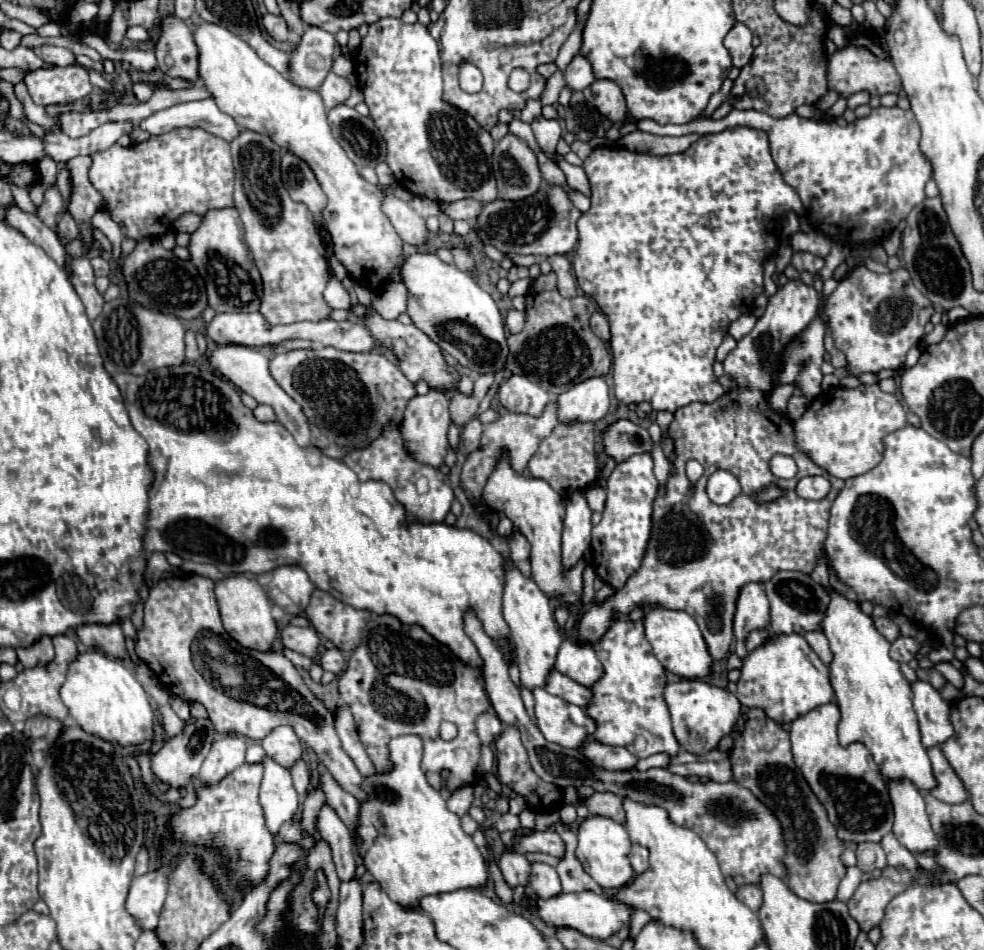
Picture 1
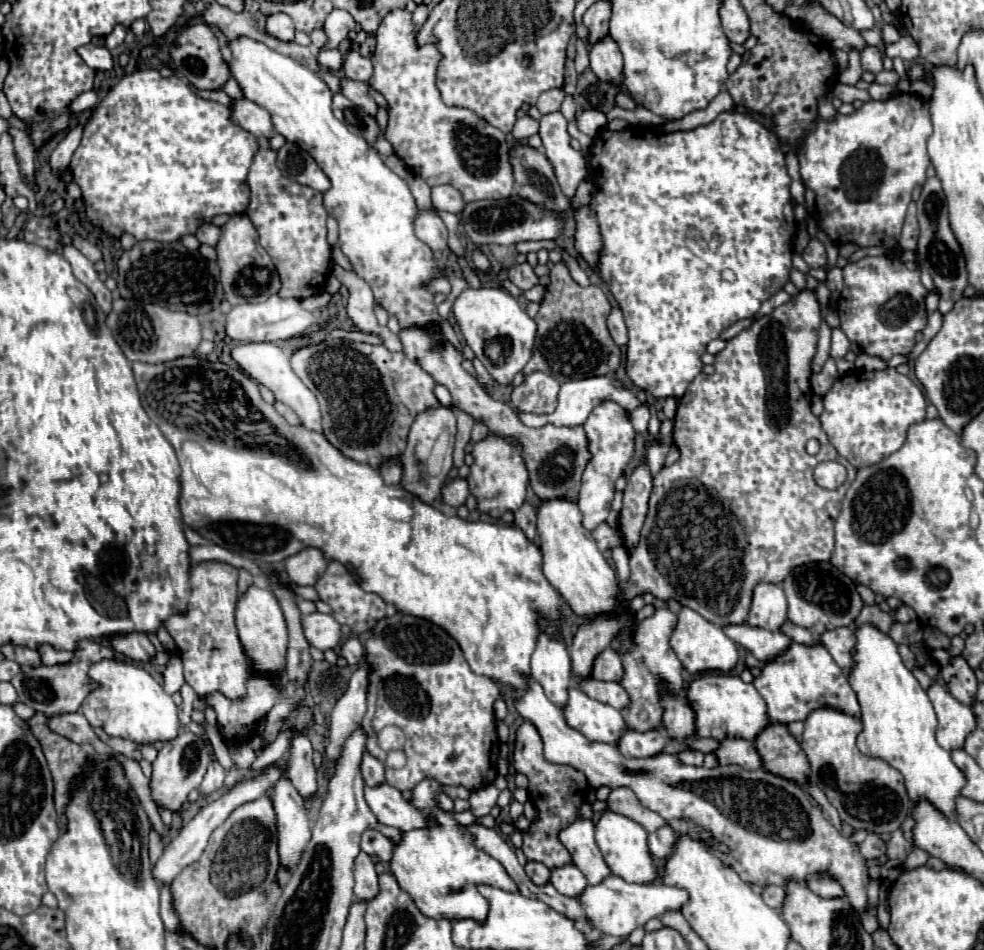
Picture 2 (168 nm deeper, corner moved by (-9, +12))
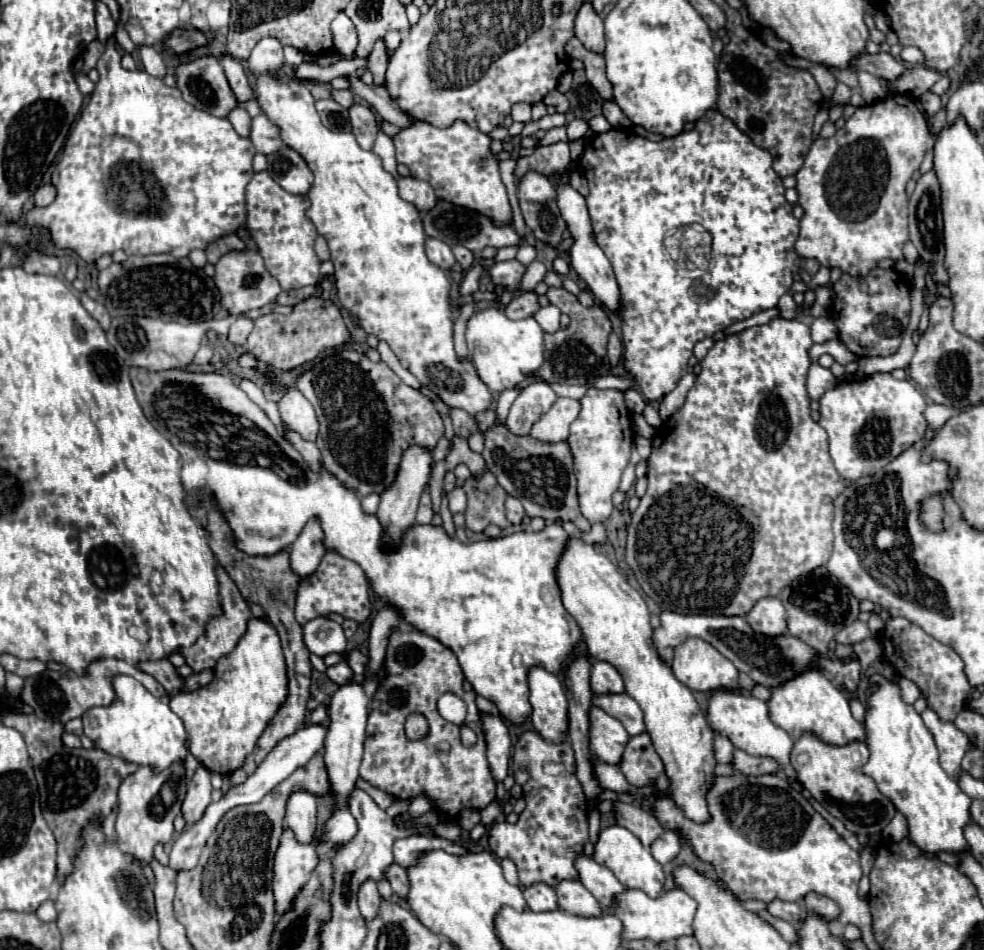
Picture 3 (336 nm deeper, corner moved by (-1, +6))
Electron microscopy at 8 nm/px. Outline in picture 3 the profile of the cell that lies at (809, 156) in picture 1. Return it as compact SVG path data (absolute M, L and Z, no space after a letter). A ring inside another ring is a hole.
M898 94L898 96L892 96L892 98L886 98L882 102L876 102L876 104L868 104L868 106L862 106L862 108L856 108L856 112L846 120L846 126L840 128L832 138L818 138L806 160L804 160L804 166L800 168L800 174L796 174L796 180L800 176L800 198L798 198L798 204L804 208L804 216L800 218L800 236L796 240L796 252L800 258L816 258L822 266L826 268L840 268L842 272L846 274L852 274L854 278L860 278L860 286L864 286L864 278L870 274L870 270L874 270L878 266L880 260L884 258L892 258L892 260L902 260L904 258L904 244L908 242L908 196L906 196L906 182L912 178L914 170L918 170L926 150L930 150L934 146L934 136L930 134L930 128L928 128L928 120L926 116L918 110L916 102L904 94Z

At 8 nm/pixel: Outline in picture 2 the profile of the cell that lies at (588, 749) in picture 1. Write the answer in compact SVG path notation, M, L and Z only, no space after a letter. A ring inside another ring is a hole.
M626 730L616 746L628 758L648 758L658 754L666 742L668 734L664 730L650 730L650 732Z

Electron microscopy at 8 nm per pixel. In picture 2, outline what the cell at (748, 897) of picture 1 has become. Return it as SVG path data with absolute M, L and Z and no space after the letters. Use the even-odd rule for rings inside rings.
M766 886L762 890L762 900L770 906L770 908L776 908L780 910L782 908L782 902L784 902L784 888L782 886Z

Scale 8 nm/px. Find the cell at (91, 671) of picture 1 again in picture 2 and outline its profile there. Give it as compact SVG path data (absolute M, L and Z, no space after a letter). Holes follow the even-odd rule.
M124 658L100 660L100 662L90 666L88 680L92 684L96 684L96 688L86 696L80 710L92 726L102 728L110 736L120 736L120 738L134 740L136 744L146 744L146 742L152 744L156 740L166 742L166 740L172 740L172 738L178 736L178 708L176 708L174 700L164 692L164 688L154 680L154 676L146 668L142 668L140 664L124 660Z

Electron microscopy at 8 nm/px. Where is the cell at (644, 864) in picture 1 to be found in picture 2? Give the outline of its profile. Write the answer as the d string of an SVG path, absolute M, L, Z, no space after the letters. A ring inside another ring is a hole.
M662 826L656 832L648 834L648 848L650 848L652 856L660 858L660 860L670 856L674 842L676 842L676 832L668 826Z

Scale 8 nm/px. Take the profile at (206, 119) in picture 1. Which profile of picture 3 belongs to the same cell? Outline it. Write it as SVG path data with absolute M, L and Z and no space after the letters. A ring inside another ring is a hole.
M264 114L252 118L250 140L252 140L254 148L260 154L266 154L266 156L276 152L276 150L280 150L284 146L282 138L280 138L280 128L270 118L266 118Z

